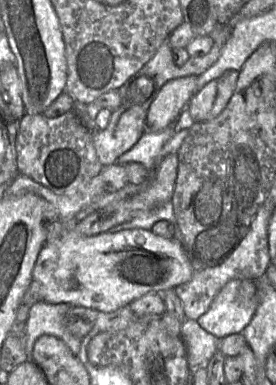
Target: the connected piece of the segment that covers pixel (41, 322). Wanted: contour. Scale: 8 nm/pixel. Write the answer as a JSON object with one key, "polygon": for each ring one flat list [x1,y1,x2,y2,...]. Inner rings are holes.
{"polygon":[[37,301,29,310,26,323,26,354,30,359,34,343,43,334,60,338,74,355,78,355,81,339,74,336,65,325,69,303,48,303]]}

